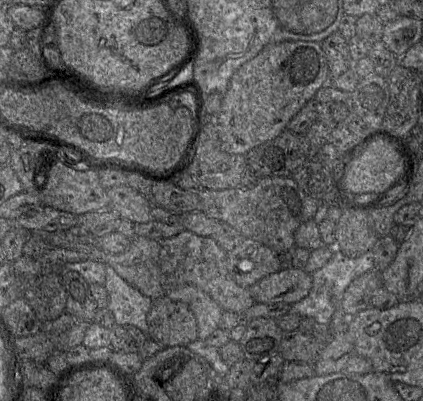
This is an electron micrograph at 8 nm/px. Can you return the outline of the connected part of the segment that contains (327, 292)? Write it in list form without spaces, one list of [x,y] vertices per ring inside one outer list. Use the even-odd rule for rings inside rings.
[[[334,247],[331,259],[322,268],[311,274],[312,288],[306,297],[292,304],[292,312],[301,317],[311,317],[318,323],[329,325],[334,311],[337,309],[337,304],[340,304],[348,286],[356,278],[372,270],[375,270],[372,250],[358,257],[348,257]]]

